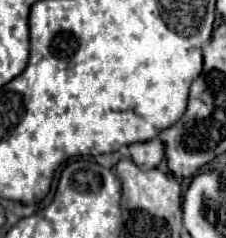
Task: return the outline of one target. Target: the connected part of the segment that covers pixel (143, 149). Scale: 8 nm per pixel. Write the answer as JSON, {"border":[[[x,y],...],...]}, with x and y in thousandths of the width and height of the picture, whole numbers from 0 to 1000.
{"border":[[[650,588],[650,597],[580,605],[571,639],[580,639],[580,672],[624,714],[668,714],[712,689],[730,655],[730,613],[712,613],[712,588]]]}

